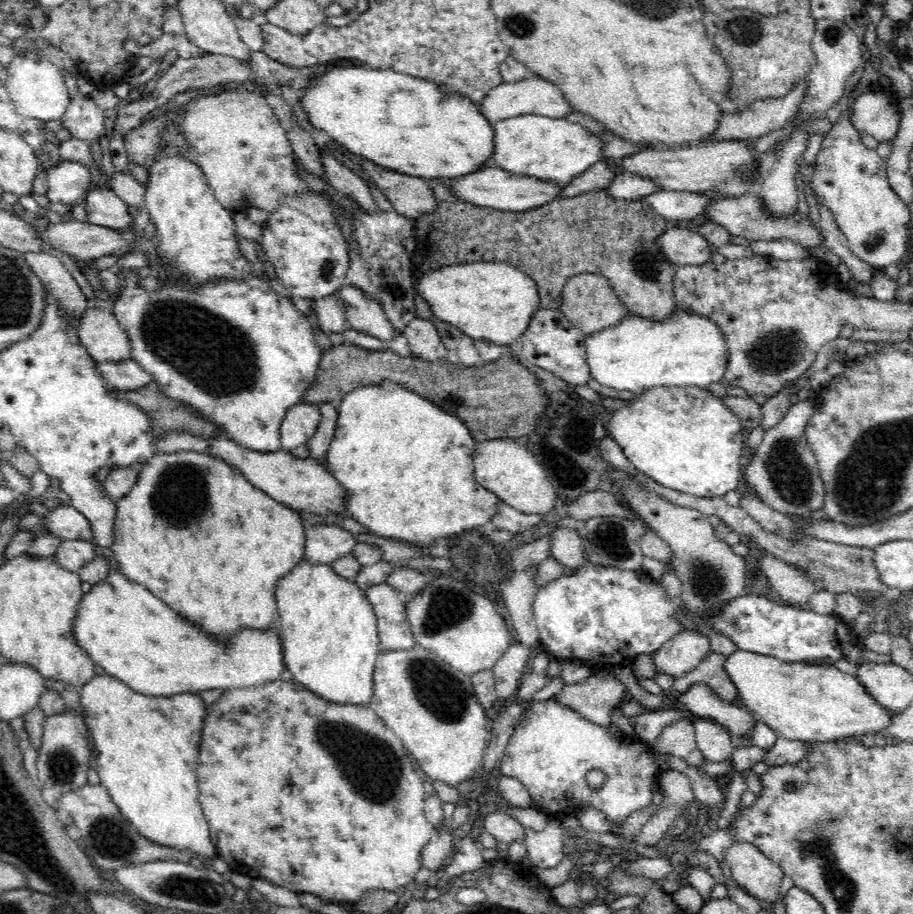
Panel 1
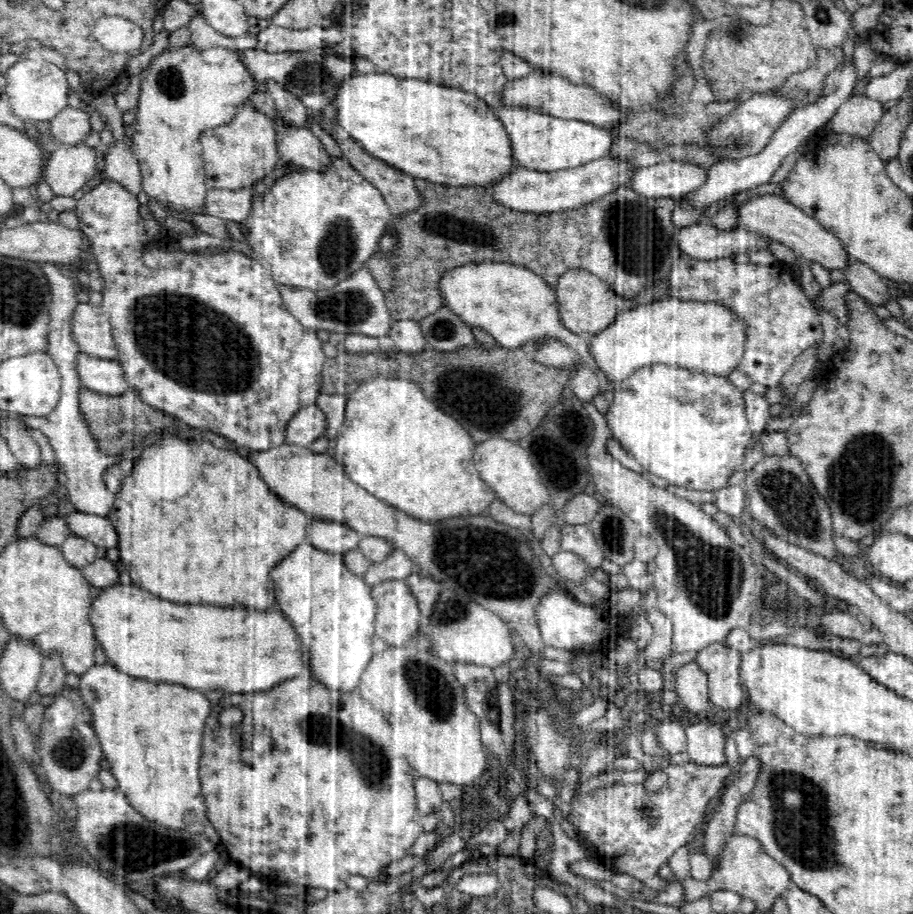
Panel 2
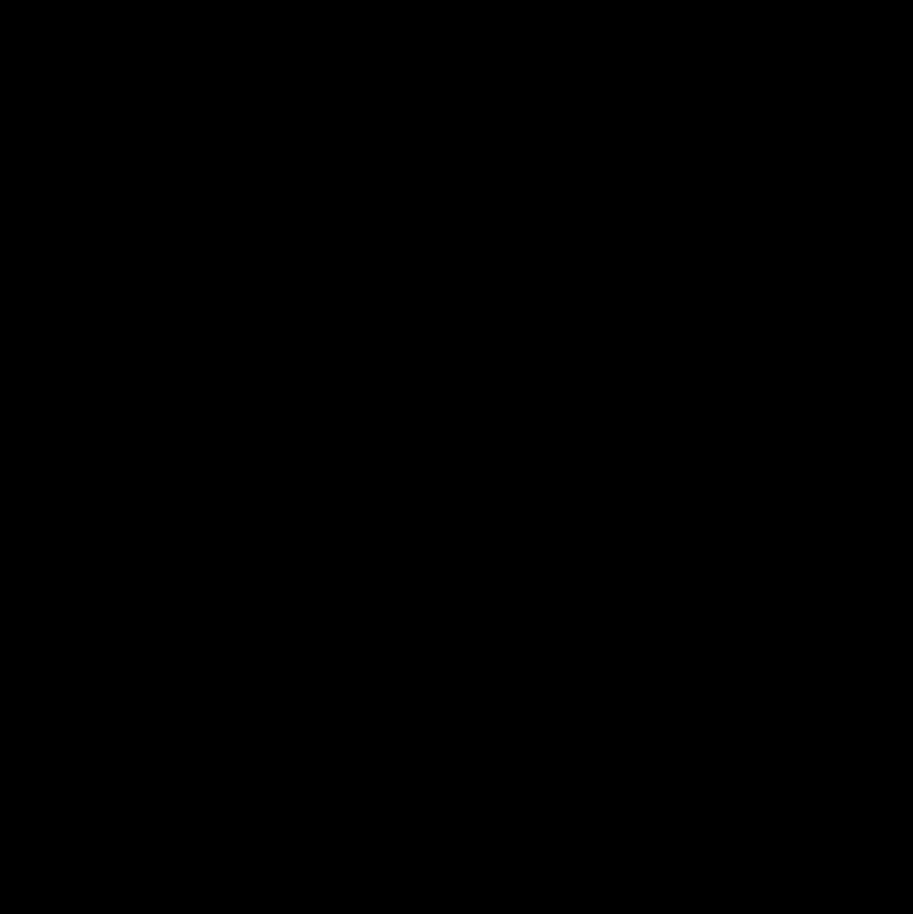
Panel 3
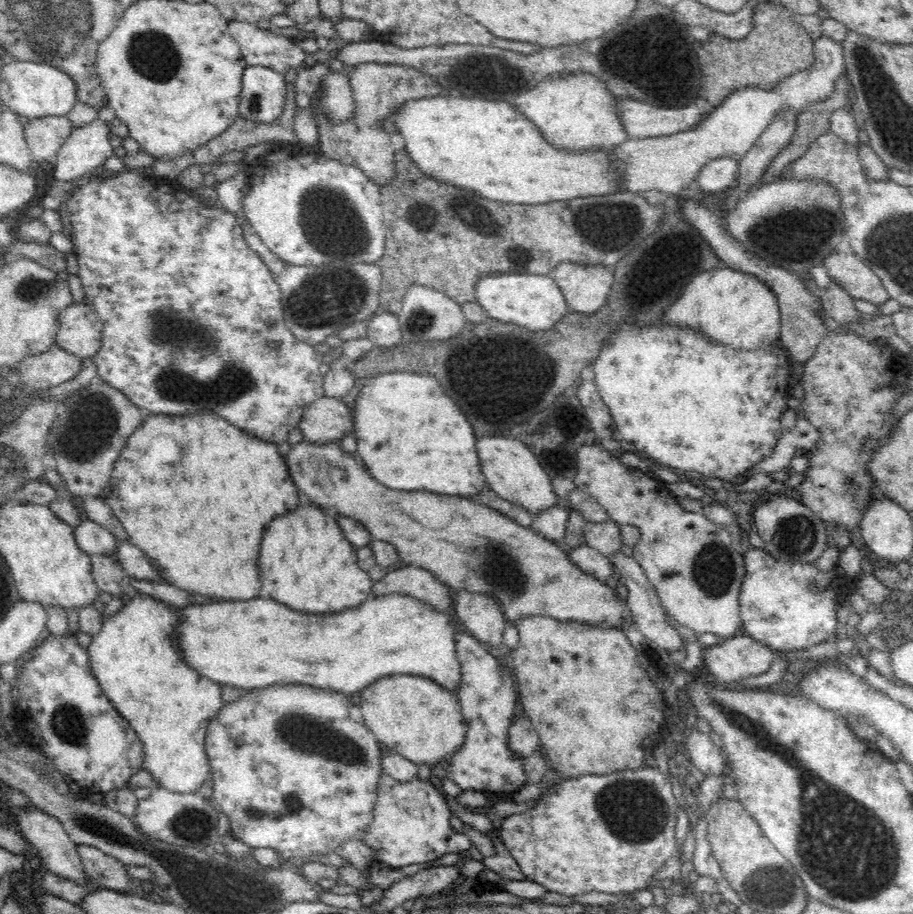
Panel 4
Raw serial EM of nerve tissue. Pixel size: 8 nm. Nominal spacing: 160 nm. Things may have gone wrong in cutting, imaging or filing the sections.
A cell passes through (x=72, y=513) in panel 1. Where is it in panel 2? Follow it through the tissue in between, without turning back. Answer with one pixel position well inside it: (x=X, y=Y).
(x=98, y=529)

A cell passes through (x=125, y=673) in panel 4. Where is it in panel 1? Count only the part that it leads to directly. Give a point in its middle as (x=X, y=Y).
(x=148, y=745)

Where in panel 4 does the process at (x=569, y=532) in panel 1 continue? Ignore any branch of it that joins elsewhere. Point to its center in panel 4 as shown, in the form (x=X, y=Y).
(x=606, y=537)

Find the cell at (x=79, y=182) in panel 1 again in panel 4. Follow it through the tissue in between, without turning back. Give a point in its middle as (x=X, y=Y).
(x=89, y=147)

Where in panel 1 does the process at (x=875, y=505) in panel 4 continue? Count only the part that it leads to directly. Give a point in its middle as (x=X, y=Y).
(x=901, y=565)

